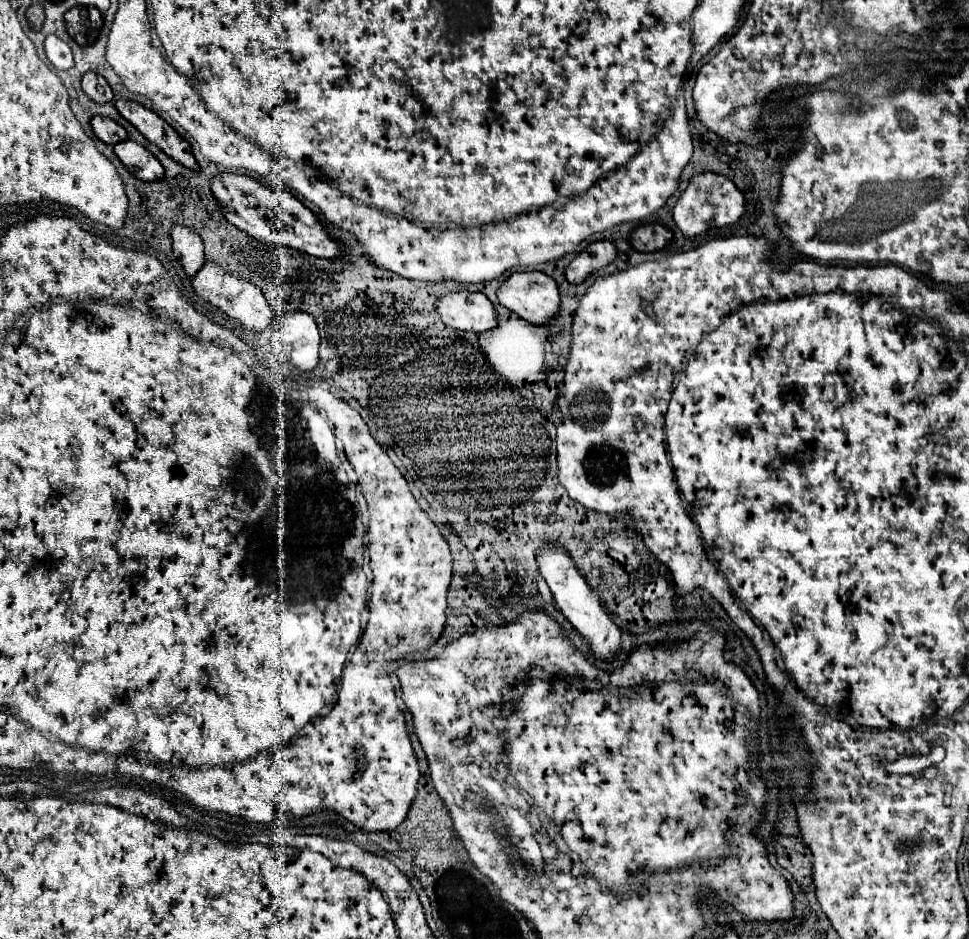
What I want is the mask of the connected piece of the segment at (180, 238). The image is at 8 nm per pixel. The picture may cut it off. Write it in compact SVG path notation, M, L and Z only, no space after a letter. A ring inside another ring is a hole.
M174 225L172 227L172 249L174 255L182 261L186 273L190 277L194 277L194 273L204 265L204 245L202 245L202 237L196 235L194 231L190 231L184 225Z

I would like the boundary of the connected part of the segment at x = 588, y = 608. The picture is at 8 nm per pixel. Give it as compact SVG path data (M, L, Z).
M542 543L536 553L536 563L538 563L538 569L540 569L542 577L546 579L560 611L574 625L574 629L588 639L594 657L604 659L604 661L612 659L616 655L616 651L620 649L620 629L616 627L616 623L612 621L608 611L604 611L598 595L592 591L592 587L588 587L588 581L584 579L584 575L580 575L580 569L576 567L574 559L568 555L564 545Z

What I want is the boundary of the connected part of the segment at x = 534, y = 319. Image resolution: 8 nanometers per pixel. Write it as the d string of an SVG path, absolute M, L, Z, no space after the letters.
M540 271L512 273L498 289L498 301L528 323L544 325L558 313L560 293L552 277Z

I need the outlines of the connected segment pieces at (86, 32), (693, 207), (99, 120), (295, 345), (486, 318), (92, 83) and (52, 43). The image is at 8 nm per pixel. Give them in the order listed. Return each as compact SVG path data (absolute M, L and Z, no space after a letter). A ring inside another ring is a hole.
M76 5L72 7L66 15L66 29L68 35L72 35L72 39L76 43L86 43L88 39L94 41L96 37L96 25L102 25L102 15L98 9L94 7L84 7L84 5Z
M700 173L690 179L686 191L676 201L672 213L674 213L674 223L678 225L678 229L686 237L696 237L696 235L704 233L712 223L714 223L714 227L734 225L744 213L744 197L736 189L736 185L730 179L726 179L724 175Z
M96 115L96 117L92 117L90 125L92 125L94 135L100 141L104 141L106 145L116 145L116 143L120 143L120 141L126 139L126 131L118 123L114 123L112 119L108 119L108 117Z
M288 311L278 321L278 337L290 339L290 361L302 369L310 371L318 365L318 325L314 317L306 311Z
M456 291L440 295L436 311L452 329L482 333L496 327L496 311L484 293Z
M88 71L82 77L82 91L96 103L110 103L114 99L108 81L102 75L92 73L92 71Z
M48 35L48 37L46 37L44 49L46 49L48 61L50 61L56 69L72 69L72 67L74 67L70 45L64 43L62 39L58 39L56 35Z

